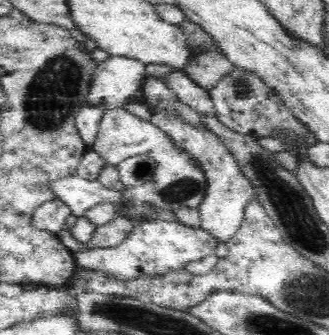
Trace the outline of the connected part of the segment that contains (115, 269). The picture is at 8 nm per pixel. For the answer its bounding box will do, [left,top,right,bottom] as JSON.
[74,220,218,282]

